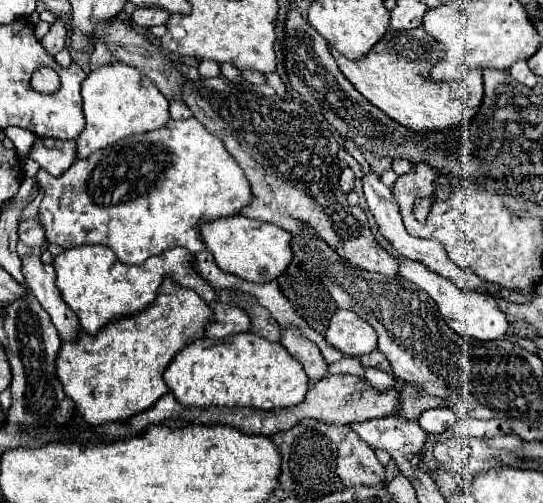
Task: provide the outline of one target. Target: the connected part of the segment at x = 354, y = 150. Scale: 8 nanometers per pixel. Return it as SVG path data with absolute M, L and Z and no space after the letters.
M342 138L342 140L346 151L360 164L363 174L368 174L370 169L369 164L365 160L361 151L357 147L355 147L352 142L349 142L349 140L345 140L345 138Z

